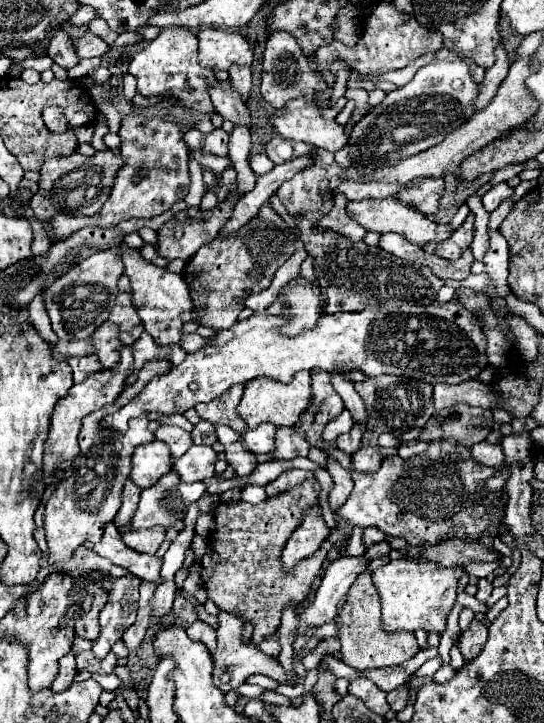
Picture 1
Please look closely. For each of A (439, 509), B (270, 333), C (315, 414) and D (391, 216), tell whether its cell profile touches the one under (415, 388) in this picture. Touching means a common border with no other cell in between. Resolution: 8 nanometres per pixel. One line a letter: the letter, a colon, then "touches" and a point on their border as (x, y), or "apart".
A: touches (369, 472)
B: touches (403, 376)
C: touches (352, 463)
D: apart

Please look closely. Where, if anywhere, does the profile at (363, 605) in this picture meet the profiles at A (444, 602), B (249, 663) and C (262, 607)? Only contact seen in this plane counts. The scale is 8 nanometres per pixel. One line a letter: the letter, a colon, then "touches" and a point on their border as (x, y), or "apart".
A: touches (380, 602)
B: apart
C: apart

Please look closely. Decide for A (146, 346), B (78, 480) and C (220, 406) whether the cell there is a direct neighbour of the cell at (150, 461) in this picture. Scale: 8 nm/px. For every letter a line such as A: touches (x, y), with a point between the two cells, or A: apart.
A: apart
B: touches (132, 455)
C: apart

